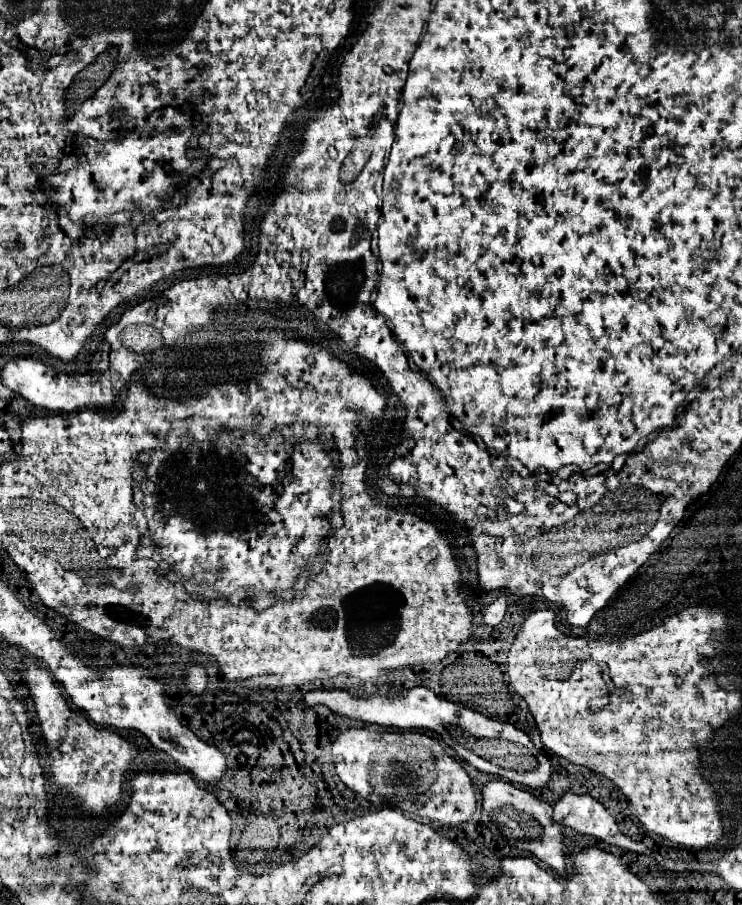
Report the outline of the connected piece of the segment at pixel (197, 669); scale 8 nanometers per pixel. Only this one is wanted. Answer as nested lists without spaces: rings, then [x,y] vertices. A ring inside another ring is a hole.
[[[194,665],[190,667],[190,677],[184,679],[184,687],[194,693],[194,695],[200,695],[204,689],[206,689],[206,673],[204,673],[204,667],[202,665]]]

